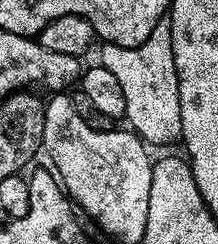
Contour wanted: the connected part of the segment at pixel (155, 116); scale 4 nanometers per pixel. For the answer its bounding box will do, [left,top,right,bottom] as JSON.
[99,18,182,144]

